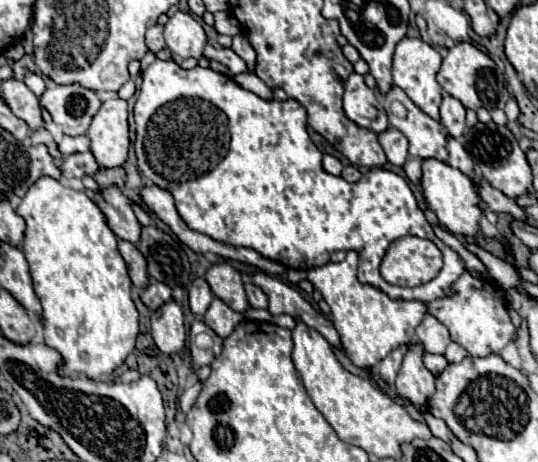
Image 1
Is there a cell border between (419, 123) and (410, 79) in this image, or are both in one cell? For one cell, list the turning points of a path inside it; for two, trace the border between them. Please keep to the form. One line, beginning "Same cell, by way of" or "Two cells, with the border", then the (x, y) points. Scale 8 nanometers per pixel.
Two cells, with the border (393, 86), (400, 87), (405, 91), (409, 99), (421, 111), (427, 113), (429, 117), (440, 120)

